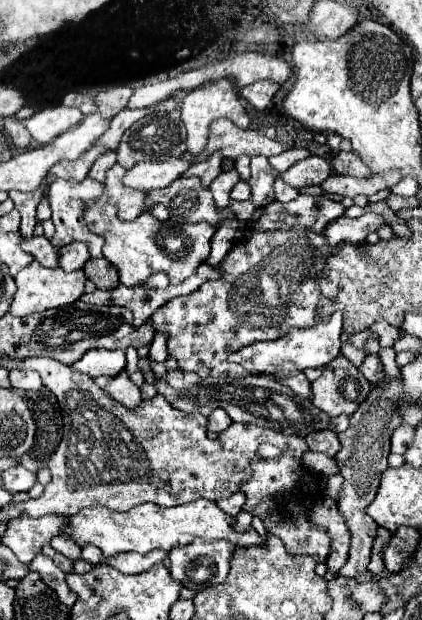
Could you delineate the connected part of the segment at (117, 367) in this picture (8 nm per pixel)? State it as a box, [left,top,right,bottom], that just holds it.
[71,348,125,378]

